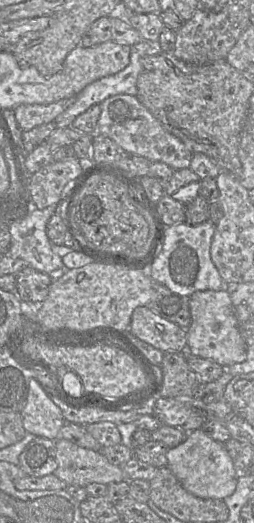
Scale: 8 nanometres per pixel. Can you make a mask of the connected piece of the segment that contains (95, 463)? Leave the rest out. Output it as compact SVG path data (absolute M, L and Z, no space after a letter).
M66 439L55 440L55 476L68 486L119 483L126 480L120 466L111 464L99 451L80 447Z

